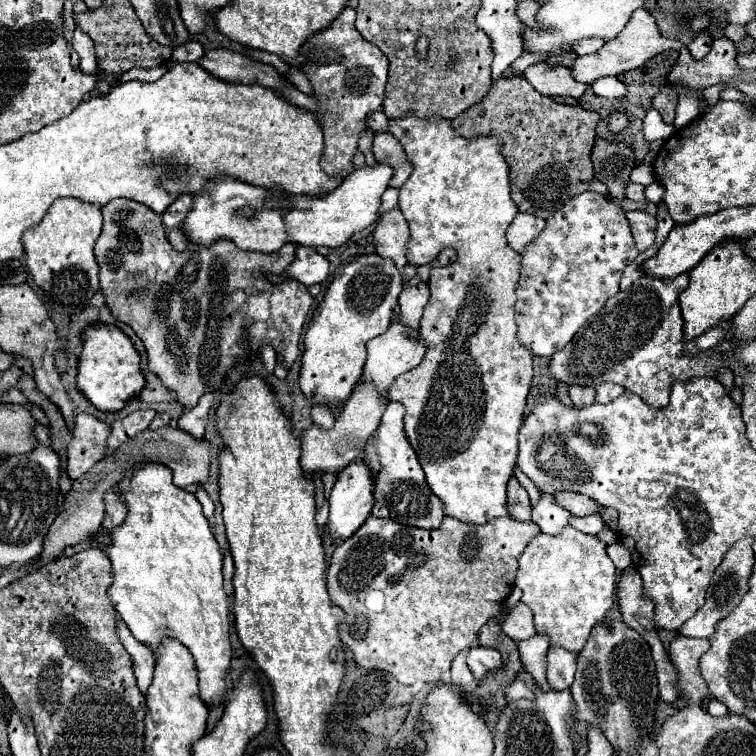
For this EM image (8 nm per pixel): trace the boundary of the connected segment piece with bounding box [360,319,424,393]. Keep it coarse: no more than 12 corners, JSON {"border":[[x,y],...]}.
{"border":[[392,319],[368,341],[360,383],[382,393],[418,365],[424,345]]}

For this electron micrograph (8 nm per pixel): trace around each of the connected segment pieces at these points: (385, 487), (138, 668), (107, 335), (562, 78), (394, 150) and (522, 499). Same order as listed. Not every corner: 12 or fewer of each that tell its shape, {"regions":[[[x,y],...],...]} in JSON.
{"regions":[[[388,401],[364,447],[372,517],[436,529],[442,501]],[[118,617],[116,633],[132,657],[138,687],[146,693],[154,673],[154,653],[136,641]],[[88,325],[78,389],[120,411],[144,387],[140,355],[116,325]],[[530,65],[524,79],[546,97],[580,99],[586,85],[568,67]],[[374,133],[376,161],[394,167],[390,187],[412,173],[402,145],[390,133]],[[518,479],[508,481],[508,515],[530,521],[530,499]]]}

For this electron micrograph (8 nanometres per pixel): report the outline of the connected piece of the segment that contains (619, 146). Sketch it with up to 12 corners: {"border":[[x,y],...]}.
{"border":[[596,139],[592,163],[622,199],[634,157],[624,143]]}

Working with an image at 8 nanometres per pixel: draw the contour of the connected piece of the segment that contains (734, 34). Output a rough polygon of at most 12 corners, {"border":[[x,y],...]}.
{"border":[[728,24],[725,36],[737,43],[748,36],[745,25]]}

